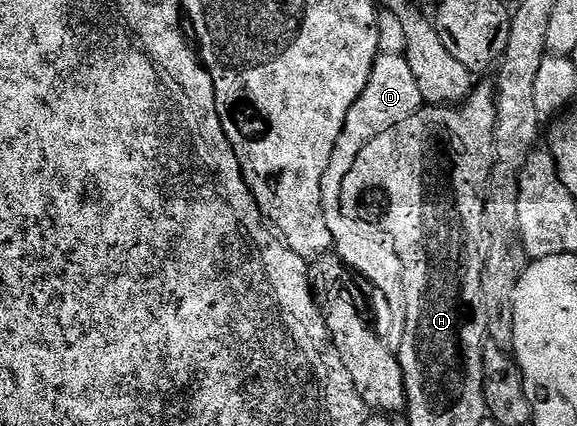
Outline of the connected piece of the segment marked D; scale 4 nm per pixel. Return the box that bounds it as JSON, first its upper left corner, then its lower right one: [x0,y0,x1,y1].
[321,51,424,351]

